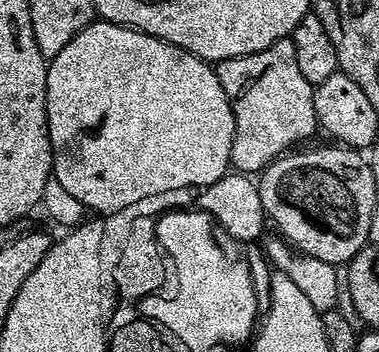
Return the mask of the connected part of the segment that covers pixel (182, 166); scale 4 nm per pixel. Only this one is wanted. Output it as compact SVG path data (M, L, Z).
M94 19L87 27L83 27L83 31L79 31L79 35L75 35L75 39L71 39L71 43L67 43L67 47L63 47L63 51L59 51L59 55L55 55L48 62L49 70L47 71L47 127L49 128L49 138L51 139L51 147L53 148L53 171L52 176L57 177L59 183L63 183L63 188L68 194L73 195L84 207L94 208L101 215L107 213L117 213L120 209L125 211L132 210L133 204L144 199L149 195L159 195L161 191L173 191L176 188L183 187L204 187L215 183L223 174L230 172L231 169L231 147L233 146L233 136L235 135L235 119L233 118L233 108L227 99L227 95L223 91L223 87L217 78L217 70L208 61L202 61L201 58L189 53L186 49L175 47L166 41L160 41L158 37L152 37L146 33L140 33L137 29L129 29L125 25L116 25L110 21Z

